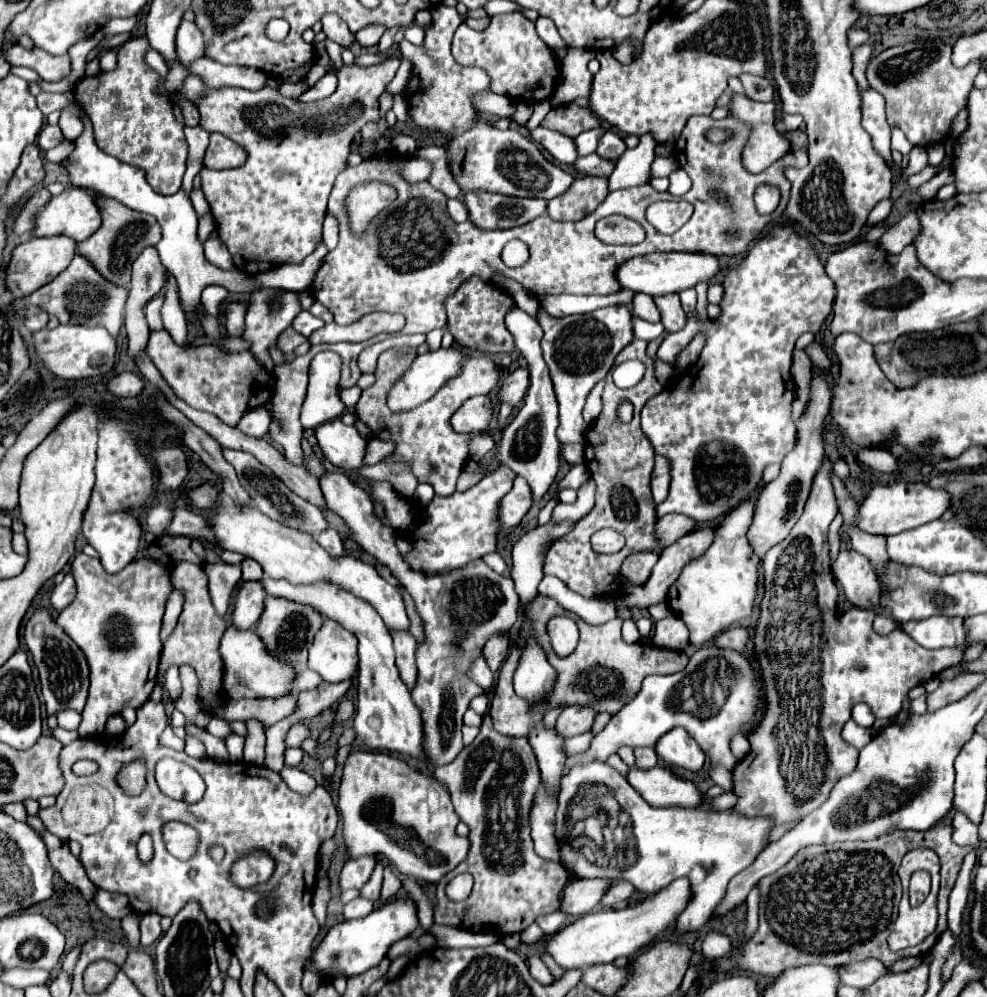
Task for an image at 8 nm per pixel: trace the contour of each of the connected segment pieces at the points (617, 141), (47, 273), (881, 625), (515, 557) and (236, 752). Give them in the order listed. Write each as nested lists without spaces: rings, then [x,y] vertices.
[[[606,131],[602,137],[600,137],[600,147],[598,147],[598,155],[600,157],[606,157],[606,159],[618,159],[626,149],[626,143],[624,139],[618,135],[618,133],[612,133],[612,131]]]
[[[52,235],[52,237],[32,237],[30,241],[18,245],[12,253],[12,261],[6,269],[6,283],[8,289],[14,293],[14,297],[28,297],[34,293],[34,289],[40,289],[42,285],[50,283],[58,273],[62,273],[72,257],[76,255],[76,241],[66,235]]]
[[[876,615],[872,627],[874,627],[874,631],[878,635],[888,635],[888,633],[892,633],[896,629],[896,623],[890,617],[886,617],[886,615]]]
[[[554,521],[538,525],[536,529],[522,535],[512,549],[512,569],[510,577],[514,589],[520,597],[520,607],[526,611],[530,603],[538,597],[538,583],[544,577],[544,557],[548,547],[568,535],[574,529],[576,521]]]
[[[230,735],[226,739],[226,747],[230,751],[230,761],[242,761],[242,749],[244,749],[244,737]]]

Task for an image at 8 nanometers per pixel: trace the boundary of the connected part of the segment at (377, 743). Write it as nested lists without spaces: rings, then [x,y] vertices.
[[[262,579],[262,585],[270,595],[280,595],[290,601],[302,601],[304,605],[314,605],[314,609],[318,609],[324,617],[338,621],[342,627],[346,627],[358,637],[360,641],[358,645],[358,655],[360,655],[358,711],[354,717],[356,741],[352,743],[352,747],[388,749],[388,751],[398,751],[398,753],[424,759],[422,757],[422,719],[420,719],[418,707],[410,697],[410,691],[406,691],[406,685],[402,685],[398,667],[394,663],[394,645],[392,645],[390,631],[386,629],[378,613],[364,601],[358,601],[358,597],[350,597],[344,589],[334,589],[334,585],[290,585],[288,581],[274,581],[274,579]]]

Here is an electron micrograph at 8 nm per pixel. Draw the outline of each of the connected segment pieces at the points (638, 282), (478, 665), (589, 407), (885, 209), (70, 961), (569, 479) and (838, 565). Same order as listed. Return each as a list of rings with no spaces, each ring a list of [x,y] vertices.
[[[650,253],[646,257],[634,257],[634,261],[626,261],[622,269],[618,269],[618,281],[622,281],[624,289],[632,289],[646,295],[668,295],[680,293],[684,289],[692,289],[698,283],[708,283],[716,275],[722,273],[722,265],[716,255],[704,253]]]
[[[484,655],[476,657],[476,661],[472,661],[472,665],[470,665],[470,669],[468,669],[468,675],[470,675],[470,679],[472,679],[474,683],[478,683],[478,685],[480,685],[482,689],[486,689],[486,691],[488,691],[488,689],[492,687],[492,683],[494,683],[494,675],[492,675],[492,671],[490,671]]]
[[[600,381],[588,395],[586,399],[586,405],[584,405],[584,421],[586,423],[592,423],[600,411],[602,411],[602,405],[600,405],[600,399],[602,399],[602,389],[604,389],[604,381]]]
[[[884,199],[884,201],[880,201],[880,203],[878,203],[878,205],[876,205],[876,207],[870,211],[866,225],[868,225],[868,227],[878,225],[880,221],[884,221],[884,219],[888,217],[890,209],[892,209],[892,199]]]
[[[74,947],[74,949],[64,957],[64,961],[62,961],[62,969],[64,969],[66,975],[70,977],[70,981],[72,981],[72,971],[74,971],[74,965],[76,965],[76,959],[78,959],[78,953],[80,953],[80,947]]]
[[[585,463],[573,466],[570,469],[569,473],[558,484],[558,488],[554,497],[558,499],[559,492],[562,489],[571,488],[578,490],[580,485],[582,485],[582,483],[584,483],[584,481],[586,481],[590,477],[589,470],[586,468],[587,466]]]
[[[840,551],[834,561],[834,579],[844,589],[846,599],[862,609],[880,609],[882,587],[868,557],[856,551]]]

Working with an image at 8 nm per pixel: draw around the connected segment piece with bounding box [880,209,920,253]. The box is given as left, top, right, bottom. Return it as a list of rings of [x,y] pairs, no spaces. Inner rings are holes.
[[[910,209],[908,215],[904,215],[882,235],[880,247],[890,253],[900,253],[906,245],[914,241],[914,237],[918,237],[918,233],[920,233],[920,221],[918,221],[918,215]]]

